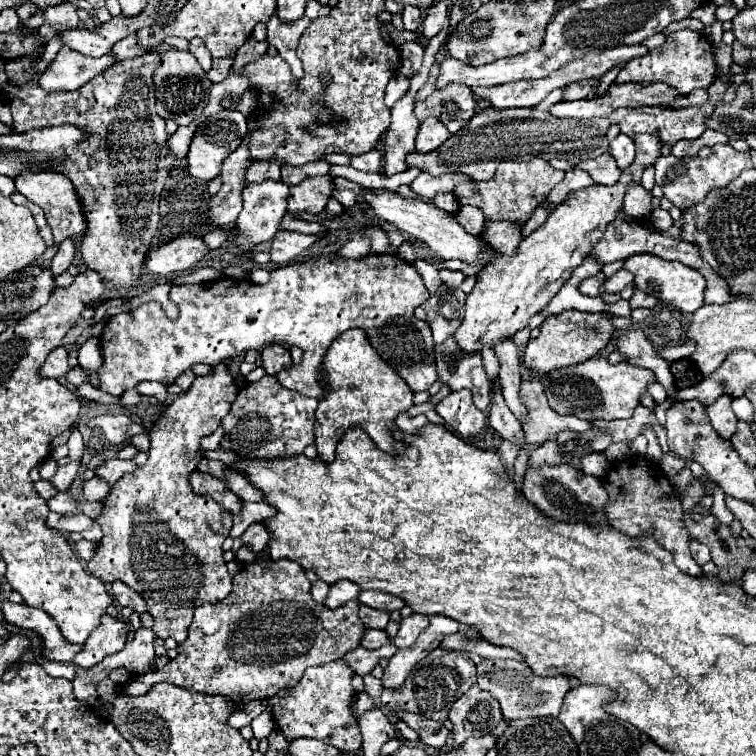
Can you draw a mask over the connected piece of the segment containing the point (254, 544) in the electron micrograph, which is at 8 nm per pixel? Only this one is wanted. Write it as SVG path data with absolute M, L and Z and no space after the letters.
M263 523L251 525L251 527L243 533L243 537L241 537L241 543L243 543L245 547L249 547L253 553L261 553L261 551L265 549L267 541L269 541L269 531L265 529Z

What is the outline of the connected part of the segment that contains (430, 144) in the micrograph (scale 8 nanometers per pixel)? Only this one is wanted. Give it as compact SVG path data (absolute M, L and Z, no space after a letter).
M427 117L417 135L417 153L429 153L435 151L439 145L443 145L449 139L449 129L437 119L437 117Z

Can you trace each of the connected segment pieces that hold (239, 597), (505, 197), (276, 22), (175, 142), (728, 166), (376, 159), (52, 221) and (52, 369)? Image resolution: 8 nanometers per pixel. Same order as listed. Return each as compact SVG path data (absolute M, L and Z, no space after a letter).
M267 559L267 563L269 567L263 567L257 561L241 565L239 575L233 579L233 591L229 597L215 605L205 603L195 609L189 637L177 645L177 657L171 659L163 669L153 669L145 675L133 675L127 683L121 685L121 693L137 697L149 693L155 683L171 683L191 693L223 695L229 697L235 705L245 705L255 699L271 699L285 687L295 687L307 667L319 667L337 661L347 651L359 647L365 625L361 625L357 615L357 601L349 601L335 611L325 609L325 605L311 597L311 581L307 579L301 565L293 561L279 561L277 565L271 559Z
M533 159L529 163L501 161L495 175L489 181L469 181L455 185L453 193L459 205L479 207L487 221L513 221L517 225L525 225L533 211L549 197L551 189L563 181L563 177L563 171L553 169L543 159Z
M273 13L273 17L267 23L267 41L271 45L275 45L279 51L279 57L283 57L291 65L295 79L299 79L303 73L301 59L295 55L295 49L297 49L301 33L309 27L309 23L311 23L311 19L305 15L297 21L287 23L287 21L281 21L277 17L277 13Z
M199 119L193 121L193 123L187 125L187 127L179 127L179 129L175 131L175 135L169 137L169 149L171 149L173 155L175 155L175 163L183 163L183 161L185 161L187 149L189 149L189 141L193 139L193 131L197 129L197 123L199 123Z
M729 143L723 145L713 145L711 147L711 155L709 157L675 157L675 155L667 155L667 157L659 157L655 161L655 183L661 187L663 195L681 211L689 209L697 203L703 201L703 197L707 195L707 191L711 187L721 187L727 185L729 181L733 181L743 169L751 169L751 155L749 151L739 153L735 151Z
M373 149L365 155L351 157L351 165L359 171L379 171L381 169L381 153L377 149Z
M25 171L25 173L19 173L13 181L21 195L25 195L29 201L37 203L45 211L45 217L53 229L55 245L59 245L63 239L69 239L85 231L85 217L81 217L81 207L77 205L77 193L73 193L73 187L69 185L69 181L65 181L63 173Z
M65 347L53 349L53 353L49 353L47 361L41 365L39 375L41 375L41 377L51 377L51 379L61 379L61 377L69 371L67 355L69 355L69 353L67 353Z

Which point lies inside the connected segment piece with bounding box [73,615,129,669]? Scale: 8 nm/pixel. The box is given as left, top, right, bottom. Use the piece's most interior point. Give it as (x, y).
(110, 637)

